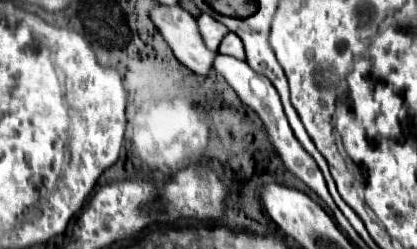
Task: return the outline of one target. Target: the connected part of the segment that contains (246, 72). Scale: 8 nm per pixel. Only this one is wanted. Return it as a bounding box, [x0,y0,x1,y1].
[214,53,336,209]

